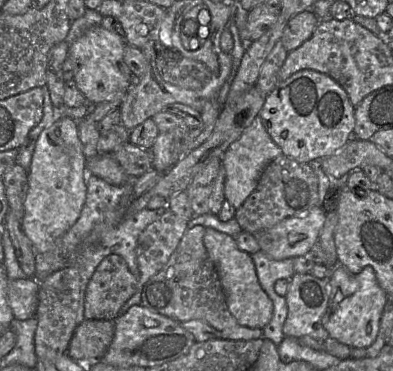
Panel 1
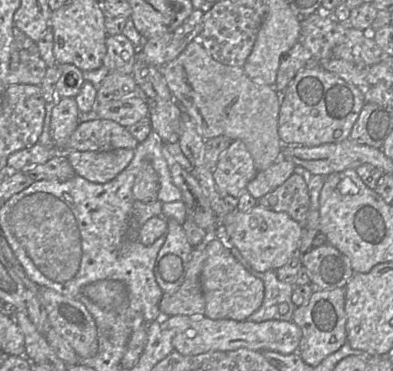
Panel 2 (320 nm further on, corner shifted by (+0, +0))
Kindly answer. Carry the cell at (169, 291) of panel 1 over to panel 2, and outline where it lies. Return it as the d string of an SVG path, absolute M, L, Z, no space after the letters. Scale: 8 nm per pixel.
M205 243L193 247L182 285L177 292L162 295L159 304L162 316L205 314L200 275L206 258Z

